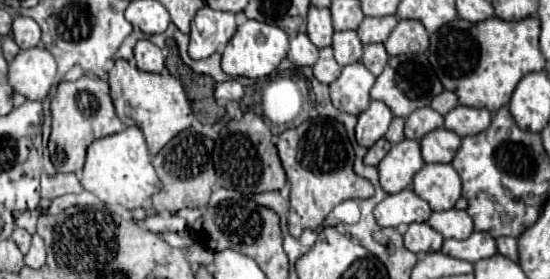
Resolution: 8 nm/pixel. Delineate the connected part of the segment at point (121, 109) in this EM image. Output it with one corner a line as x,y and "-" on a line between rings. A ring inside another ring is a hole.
115,60
109,70
109,86
111,98
117,110
117,116
123,124
139,126
145,134
149,152
155,156
175,134
189,128
193,122
193,114
185,96
185,90
177,78
173,78
167,70
161,74
151,74
139,70
133,62

